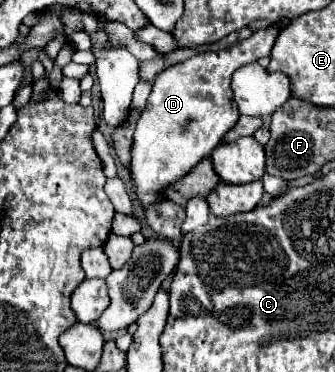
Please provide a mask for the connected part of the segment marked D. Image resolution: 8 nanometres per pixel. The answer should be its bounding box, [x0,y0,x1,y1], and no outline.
[131,26,277,208]

